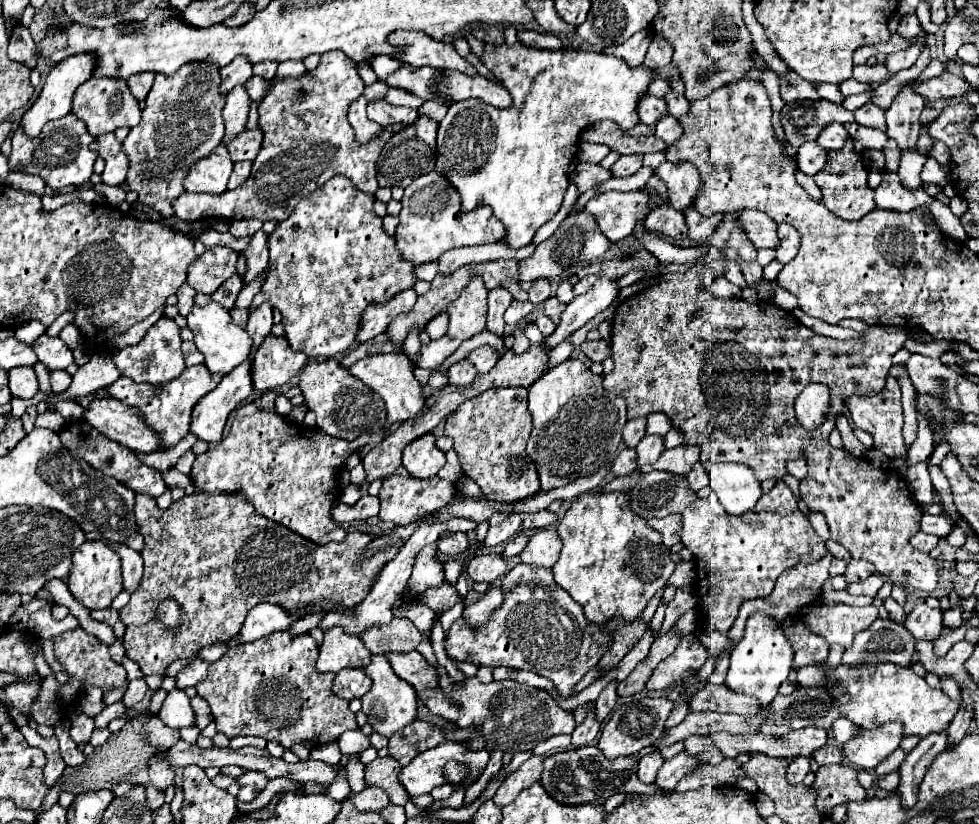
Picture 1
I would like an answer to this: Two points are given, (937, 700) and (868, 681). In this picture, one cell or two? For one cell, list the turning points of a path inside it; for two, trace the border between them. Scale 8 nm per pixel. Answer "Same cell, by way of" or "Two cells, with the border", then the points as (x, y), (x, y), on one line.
Same cell, by way of (937, 701), (895, 697)

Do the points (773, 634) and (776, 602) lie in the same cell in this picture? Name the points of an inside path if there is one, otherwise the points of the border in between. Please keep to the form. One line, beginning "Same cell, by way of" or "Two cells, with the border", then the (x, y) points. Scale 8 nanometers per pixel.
Two cells, with the border (731, 653), (738, 645), (738, 642), (744, 637), (747, 619), (757, 611), (771, 614), (782, 623)

